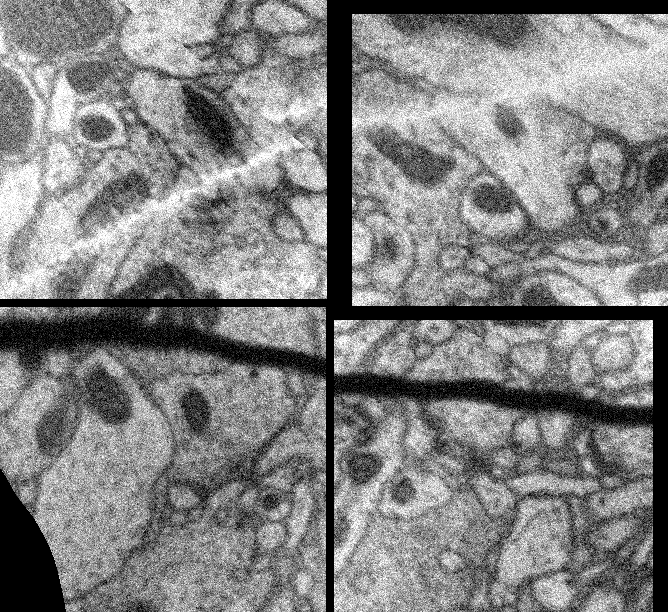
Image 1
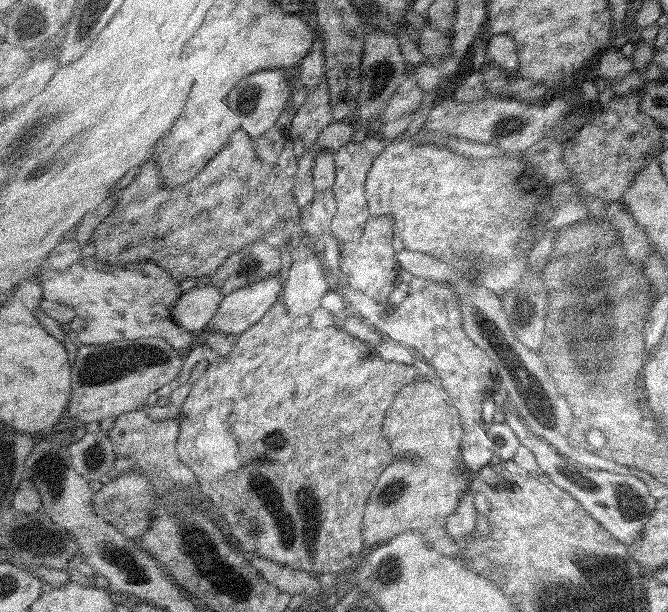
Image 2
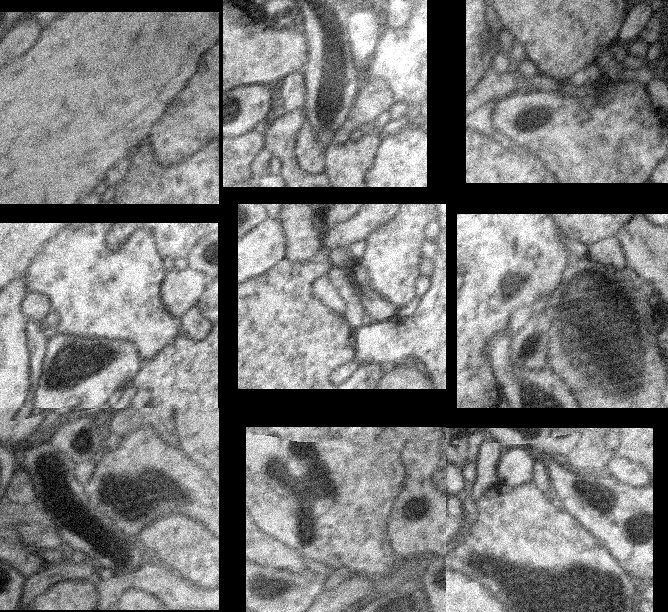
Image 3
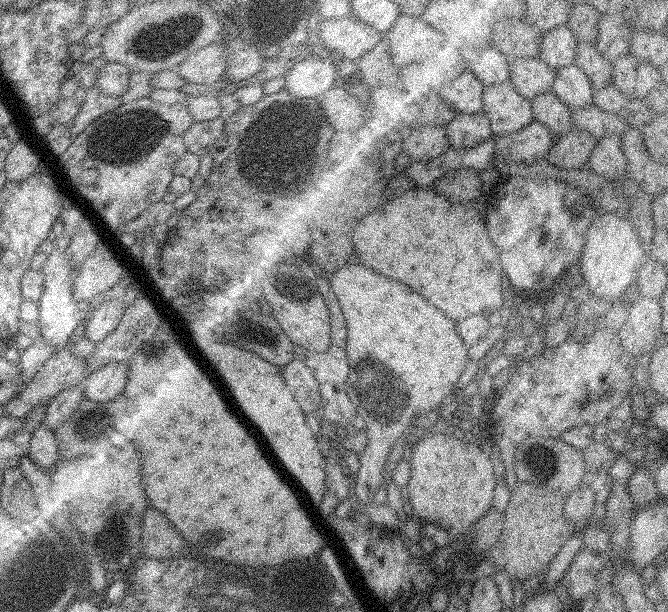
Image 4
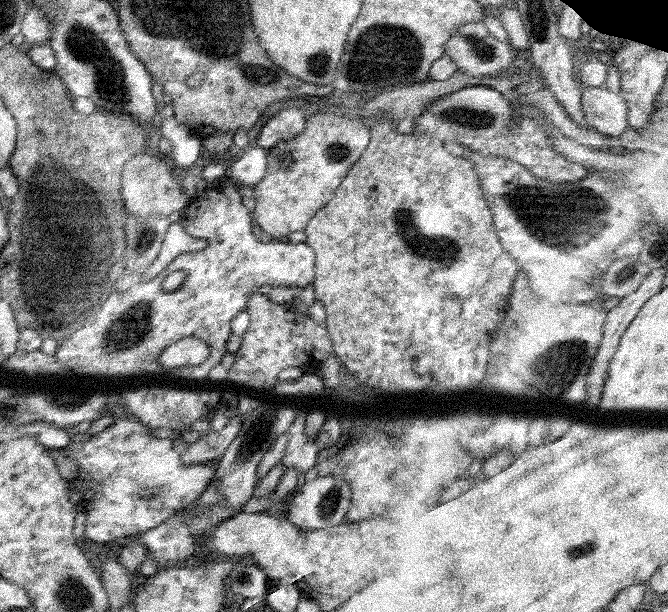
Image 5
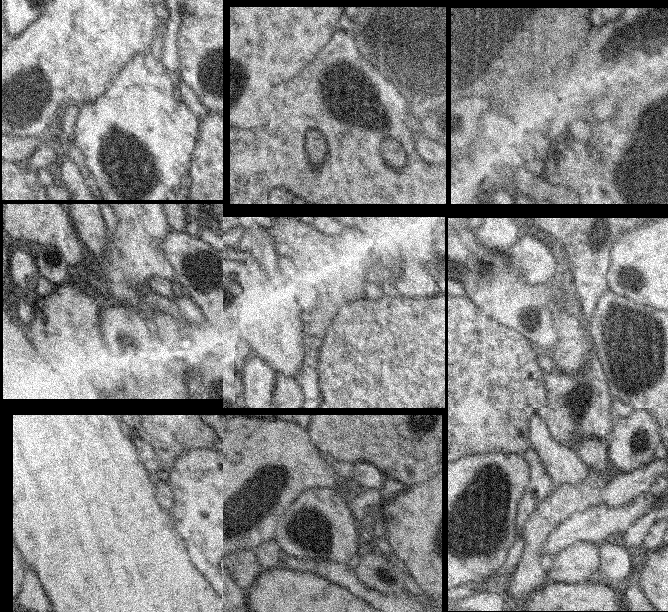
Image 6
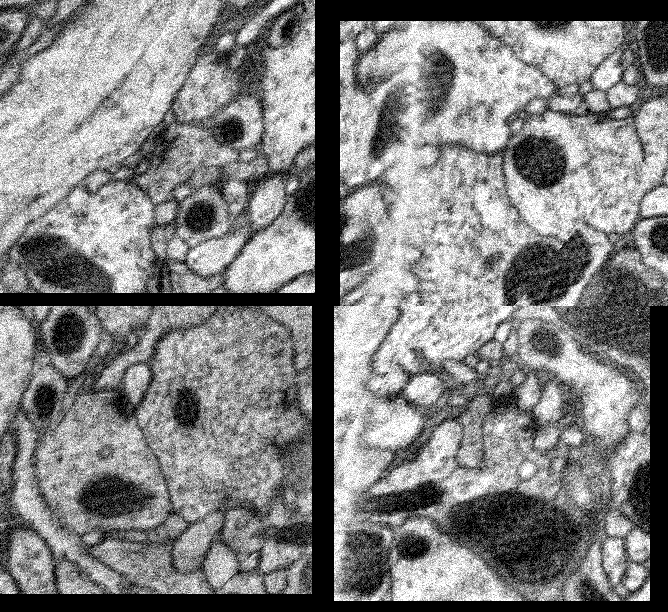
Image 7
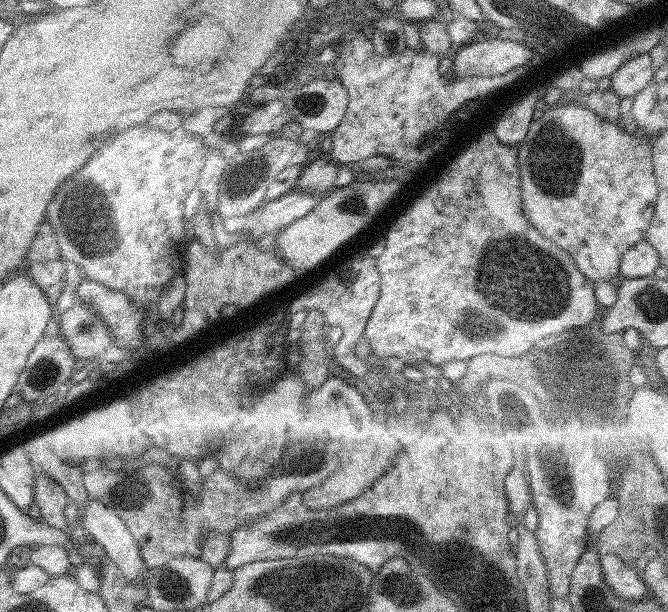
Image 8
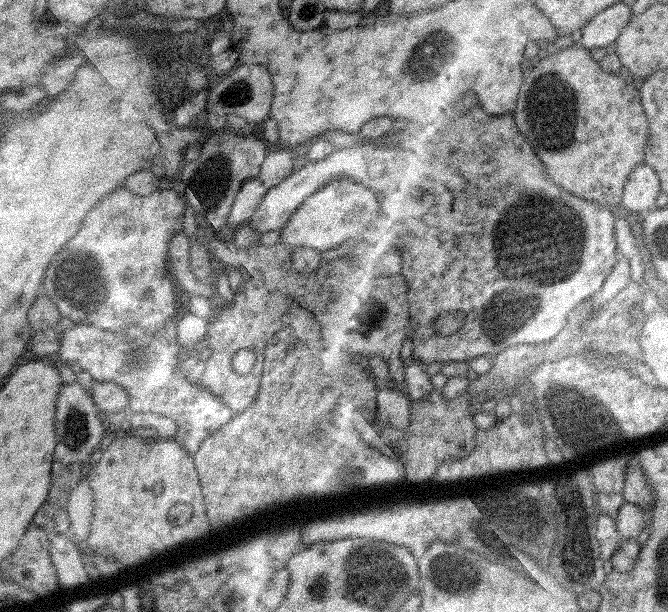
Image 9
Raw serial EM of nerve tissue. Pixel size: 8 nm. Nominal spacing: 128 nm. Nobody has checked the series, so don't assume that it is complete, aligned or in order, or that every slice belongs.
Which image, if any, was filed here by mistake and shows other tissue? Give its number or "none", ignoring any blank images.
4

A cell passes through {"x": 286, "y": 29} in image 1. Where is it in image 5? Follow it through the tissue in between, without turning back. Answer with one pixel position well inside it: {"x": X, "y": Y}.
{"x": 665, "y": 343}

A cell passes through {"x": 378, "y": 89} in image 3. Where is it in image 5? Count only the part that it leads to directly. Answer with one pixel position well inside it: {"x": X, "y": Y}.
{"x": 203, "y": 450}

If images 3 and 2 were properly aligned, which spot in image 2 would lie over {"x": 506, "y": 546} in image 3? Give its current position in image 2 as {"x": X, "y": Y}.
{"x": 512, "y": 539}

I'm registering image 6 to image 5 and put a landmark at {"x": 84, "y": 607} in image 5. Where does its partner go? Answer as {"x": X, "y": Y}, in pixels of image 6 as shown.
{"x": 11, "y": 113}

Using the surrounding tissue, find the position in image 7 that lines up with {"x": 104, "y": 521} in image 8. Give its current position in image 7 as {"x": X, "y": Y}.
{"x": 122, "y": 580}

